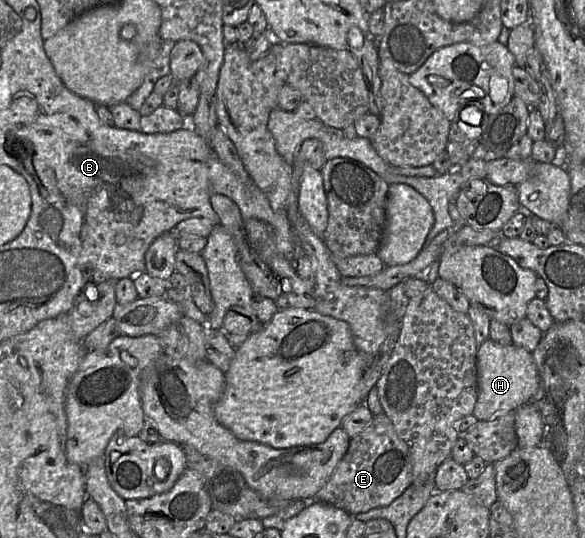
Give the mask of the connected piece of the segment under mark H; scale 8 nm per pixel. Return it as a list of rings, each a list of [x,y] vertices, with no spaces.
[[[489,338],[477,351],[477,382],[478,396],[472,415],[478,421],[487,421],[499,413],[515,411],[521,405],[532,402],[540,387],[540,376],[530,351],[514,344],[500,345]]]

